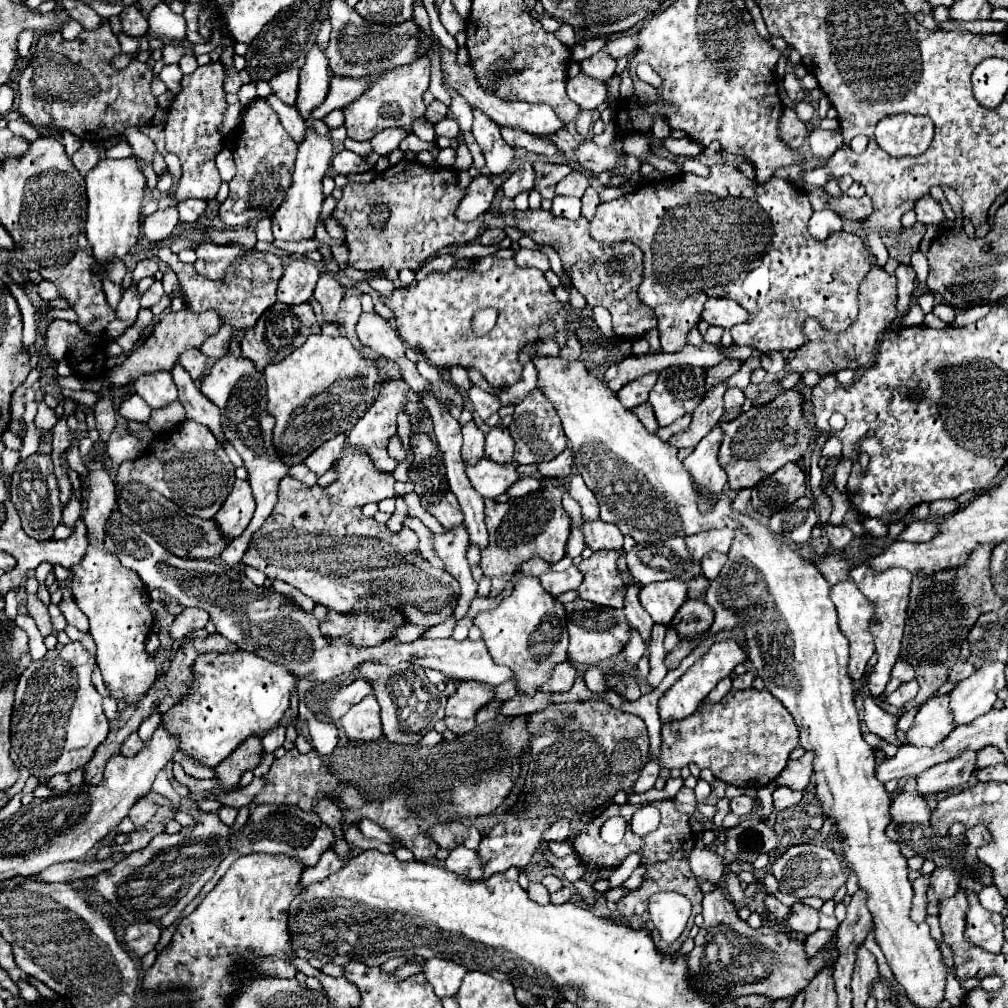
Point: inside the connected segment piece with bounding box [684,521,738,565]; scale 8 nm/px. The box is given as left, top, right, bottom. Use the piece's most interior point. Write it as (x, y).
(716, 539)

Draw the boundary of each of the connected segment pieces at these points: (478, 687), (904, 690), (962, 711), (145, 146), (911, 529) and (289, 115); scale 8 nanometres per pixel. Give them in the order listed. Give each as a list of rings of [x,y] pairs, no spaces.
[[[460,681],[456,685],[454,695],[448,699],[446,715],[458,717],[458,719],[474,719],[478,709],[482,709],[486,703],[494,699],[496,699],[494,687],[482,681]]]
[[[908,681],[908,683],[902,683],[890,697],[888,697],[888,703],[894,705],[894,707],[904,707],[908,701],[912,701],[912,697],[918,693],[918,683],[916,681]]]
[[[988,661],[970,677],[962,679],[954,687],[950,701],[956,725],[966,725],[976,717],[988,713],[996,701],[996,693],[1004,687],[1006,679],[1002,661]]]
[[[130,127],[130,129],[124,131],[124,139],[130,143],[136,157],[152,163],[152,155],[156,153],[156,147],[154,147],[154,141],[148,135],[144,135],[138,127]]]
[[[912,521],[898,539],[912,541],[912,543],[928,543],[938,533],[938,525],[932,521]]]
[[[270,95],[266,101],[268,101],[268,105],[278,113],[280,123],[282,123],[284,129],[290,133],[290,137],[294,137],[296,143],[300,143],[300,141],[302,141],[302,135],[304,135],[304,131],[306,131],[306,125],[304,125],[304,121],[302,121],[298,109],[296,109],[296,107],[290,107],[290,105],[282,103],[282,101],[278,101],[278,97],[274,97],[274,95]]]

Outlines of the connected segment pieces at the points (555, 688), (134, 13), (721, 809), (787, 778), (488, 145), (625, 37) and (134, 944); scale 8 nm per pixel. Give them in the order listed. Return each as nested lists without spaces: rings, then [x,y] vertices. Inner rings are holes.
[[[568,661],[558,663],[552,671],[552,677],[538,687],[538,691],[542,693],[566,693],[572,689],[576,679],[576,669],[572,665],[568,665]]]
[[[126,5],[120,13],[120,19],[122,19],[124,33],[128,33],[132,37],[142,37],[148,31],[148,21],[142,17],[142,13],[138,11],[136,5]]]
[[[726,797],[718,800],[716,804],[718,811],[713,818],[714,827],[721,828],[724,817],[729,813],[729,799]]]
[[[806,751],[798,761],[790,761],[786,765],[786,769],[776,777],[778,785],[786,785],[790,789],[802,791],[810,779],[812,779],[812,761],[814,761],[814,753]]]
[[[472,107],[472,113],[474,113],[472,135],[484,151],[486,165],[491,167],[491,175],[512,171],[514,169],[514,151],[502,139],[500,127],[494,125],[494,121],[490,117],[486,117],[480,109]]]
[[[622,33],[622,35],[610,35],[608,37],[608,53],[612,57],[626,57],[626,55],[632,55],[636,49],[638,49],[638,35],[628,35],[628,33]]]
[[[142,921],[142,923],[132,923],[126,929],[126,945],[130,951],[134,951],[138,957],[144,957],[148,951],[154,949],[154,945],[160,939],[160,925],[154,921]]]

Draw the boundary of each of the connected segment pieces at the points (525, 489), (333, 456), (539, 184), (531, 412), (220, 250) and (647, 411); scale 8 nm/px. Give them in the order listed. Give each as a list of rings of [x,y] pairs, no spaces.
[[[520,477],[506,493],[512,497],[512,499],[516,499],[516,497],[524,497],[524,495],[528,495],[528,493],[532,493],[532,491],[536,491],[536,489],[540,489],[542,485],[540,485],[540,481],[536,479],[536,477]]]
[[[340,433],[338,437],[326,441],[326,445],[320,445],[318,449],[314,449],[314,453],[310,453],[310,457],[306,457],[306,461],[302,463],[320,477],[342,457],[344,445],[346,445],[346,435]]]
[[[534,163],[534,171],[536,171],[536,181],[534,181],[534,189],[542,195],[542,199],[554,199],[554,187],[560,179],[564,179],[572,167],[566,163]]]
[[[534,389],[522,403],[516,405],[514,421],[510,423],[508,429],[516,441],[514,461],[520,465],[552,461],[558,453],[562,453],[566,449],[566,437],[564,437],[558,413],[556,413],[554,405],[550,405],[550,401],[546,401],[546,397],[538,389]]]
[[[202,243],[202,245],[198,245],[198,251],[196,251],[194,269],[212,281],[218,281],[230,273],[232,261],[238,261],[242,257],[244,257],[244,253],[242,253],[240,245]]]
[[[642,403],[642,405],[634,407],[632,413],[642,421],[642,425],[644,425],[650,433],[654,433],[654,431],[658,429],[658,423],[656,423],[656,417],[654,417],[654,411],[652,411],[652,405],[650,405],[650,403]]]

